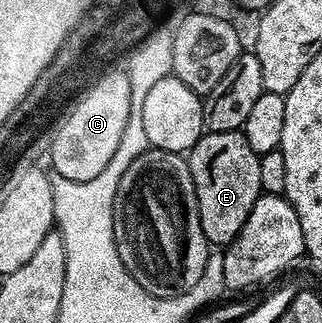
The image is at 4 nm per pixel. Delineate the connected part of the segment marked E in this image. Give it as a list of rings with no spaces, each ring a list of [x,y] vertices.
[[[204,132],[197,144],[189,150],[191,178],[201,215],[201,231],[208,246],[226,247],[241,231],[253,203],[263,193],[261,187],[260,154],[249,147],[242,132]]]

